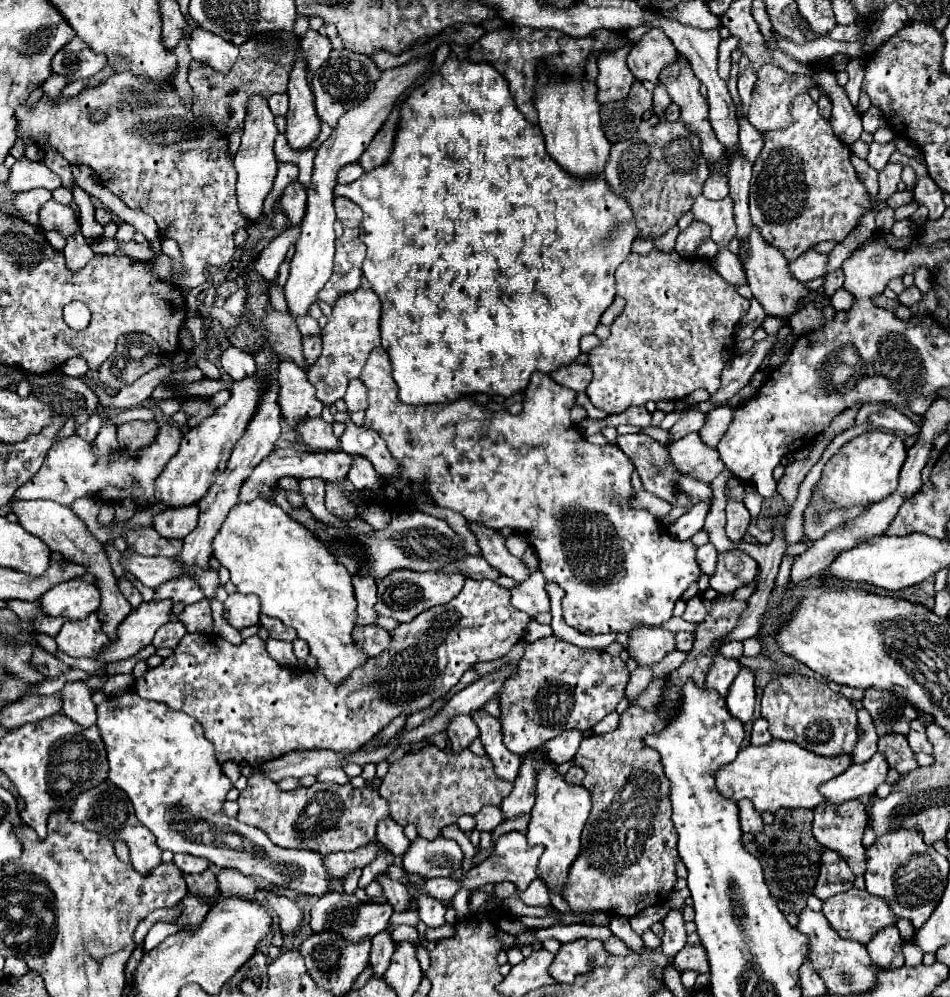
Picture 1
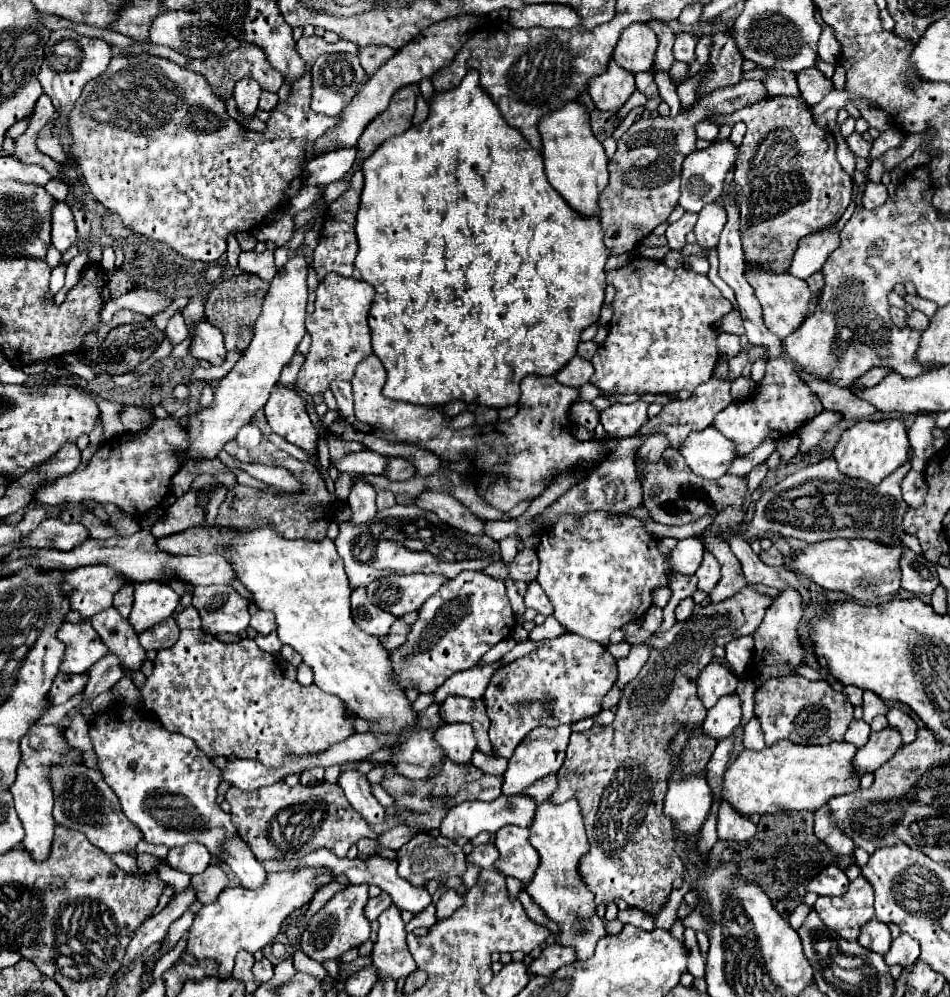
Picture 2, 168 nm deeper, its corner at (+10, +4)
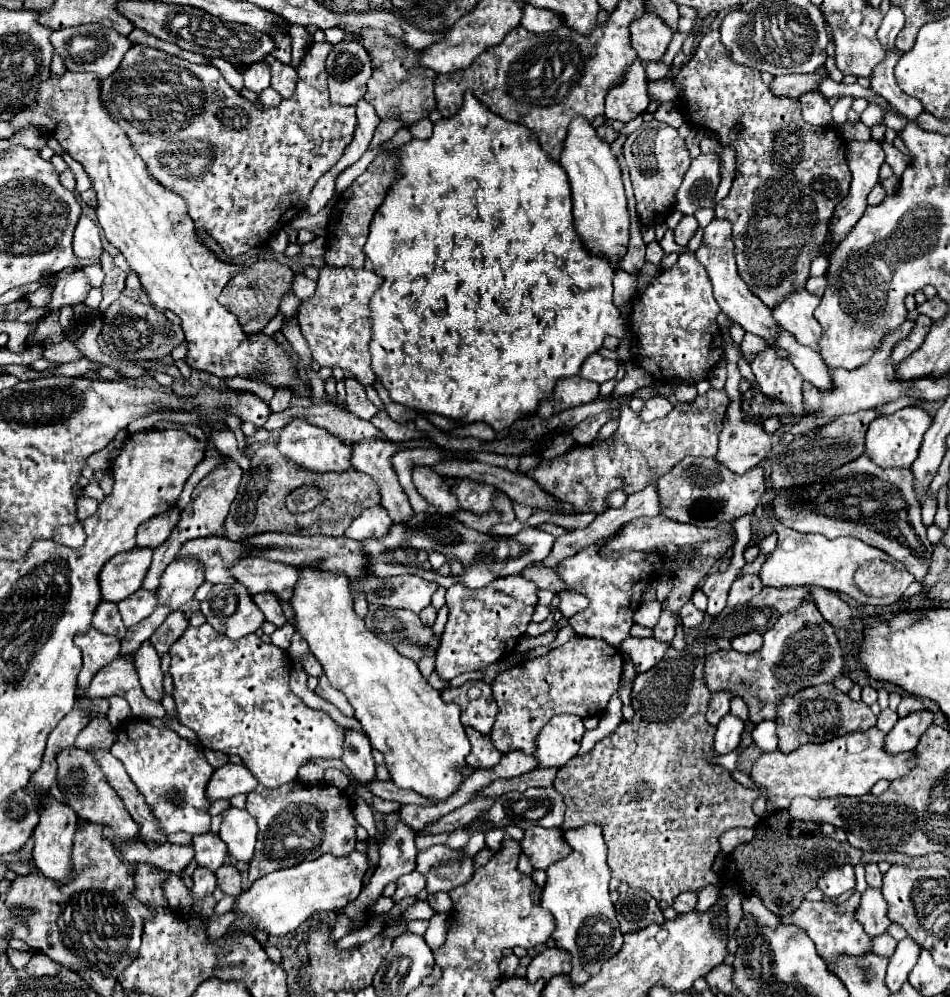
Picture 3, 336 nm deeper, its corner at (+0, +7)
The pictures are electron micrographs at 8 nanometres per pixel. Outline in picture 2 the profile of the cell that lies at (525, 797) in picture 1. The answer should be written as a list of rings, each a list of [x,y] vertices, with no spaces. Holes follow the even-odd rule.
[[[561,724],[561,726],[555,726],[555,728],[539,726],[539,728],[531,730],[521,740],[517,750],[513,752],[513,758],[509,760],[509,768],[503,774],[503,792],[505,794],[521,794],[527,786],[531,786],[531,782],[535,782],[535,780],[539,780],[547,774],[555,774],[561,768],[563,760],[565,760],[569,734],[571,734],[569,724]]]

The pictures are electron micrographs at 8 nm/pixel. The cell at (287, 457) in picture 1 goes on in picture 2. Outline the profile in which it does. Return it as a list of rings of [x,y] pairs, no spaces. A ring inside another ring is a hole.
[[[365,450],[345,456],[341,462],[333,462],[337,470],[343,472],[363,472],[363,474],[383,474],[387,468],[387,456]]]

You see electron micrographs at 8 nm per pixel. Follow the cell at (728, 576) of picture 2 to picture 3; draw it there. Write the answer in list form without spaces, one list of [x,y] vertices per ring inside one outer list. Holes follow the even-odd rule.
[[[743,575],[743,577],[737,577],[733,581],[733,585],[731,585],[727,603],[729,603],[729,607],[735,607],[737,603],[747,603],[761,589],[763,589],[763,583],[761,583],[759,575]]]

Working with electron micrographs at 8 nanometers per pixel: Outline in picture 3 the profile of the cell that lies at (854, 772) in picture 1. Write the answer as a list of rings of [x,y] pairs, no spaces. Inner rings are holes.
[[[923,709],[915,711],[895,723],[895,727],[885,735],[885,749],[887,753],[905,753],[913,751],[919,743],[923,731],[933,723],[933,713]]]

